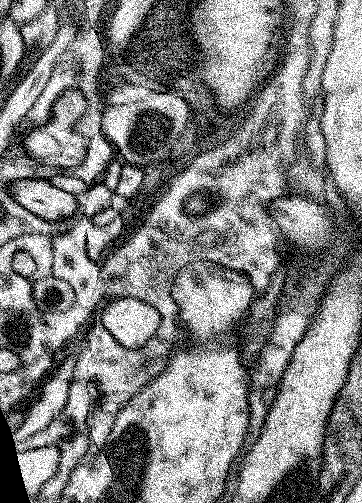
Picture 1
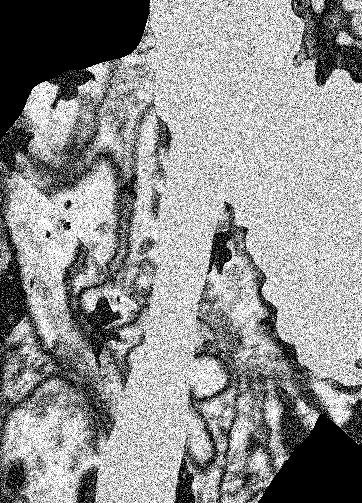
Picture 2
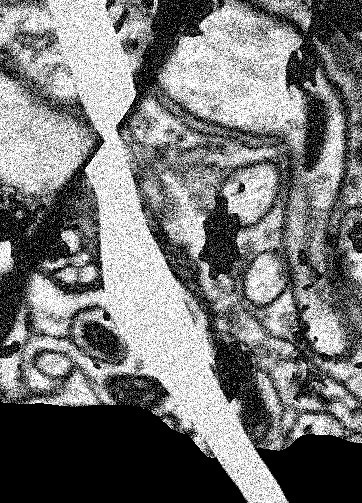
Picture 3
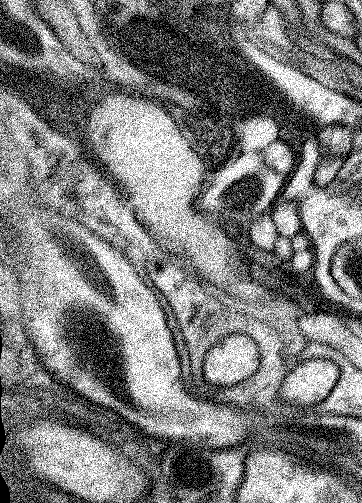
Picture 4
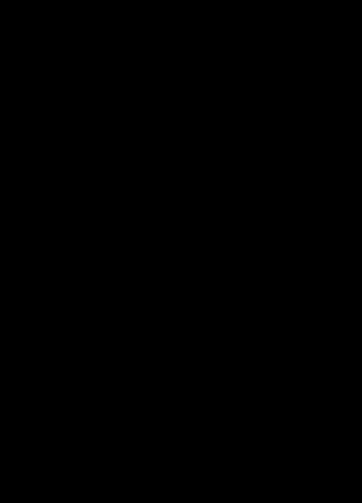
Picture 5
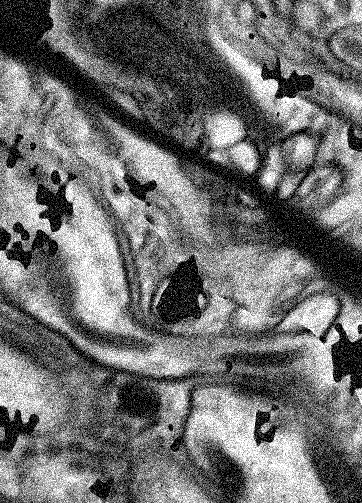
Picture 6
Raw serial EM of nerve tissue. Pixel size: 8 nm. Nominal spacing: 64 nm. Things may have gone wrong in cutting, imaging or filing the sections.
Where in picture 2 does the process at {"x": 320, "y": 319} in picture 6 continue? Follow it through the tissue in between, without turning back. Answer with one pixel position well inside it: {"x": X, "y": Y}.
{"x": 203, "y": 376}

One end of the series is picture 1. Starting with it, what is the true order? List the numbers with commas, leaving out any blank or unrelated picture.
1, 2, 3, 6, 4

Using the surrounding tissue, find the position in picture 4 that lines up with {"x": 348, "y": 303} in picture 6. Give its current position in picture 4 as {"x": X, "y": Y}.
{"x": 349, "y": 370}

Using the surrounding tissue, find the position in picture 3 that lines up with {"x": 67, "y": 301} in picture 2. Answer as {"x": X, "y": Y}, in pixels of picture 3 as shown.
{"x": 293, "y": 151}

